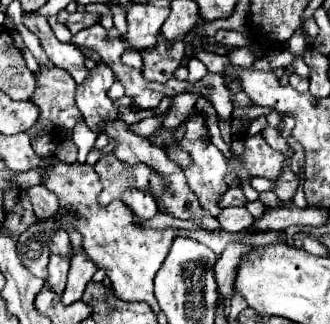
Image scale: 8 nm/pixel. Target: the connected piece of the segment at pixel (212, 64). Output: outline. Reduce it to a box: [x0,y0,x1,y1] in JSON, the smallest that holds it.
[192,50,230,74]

